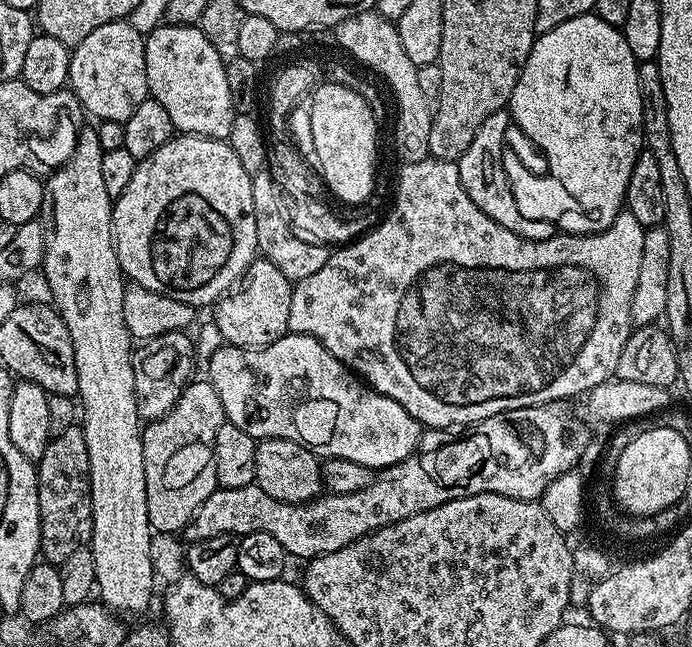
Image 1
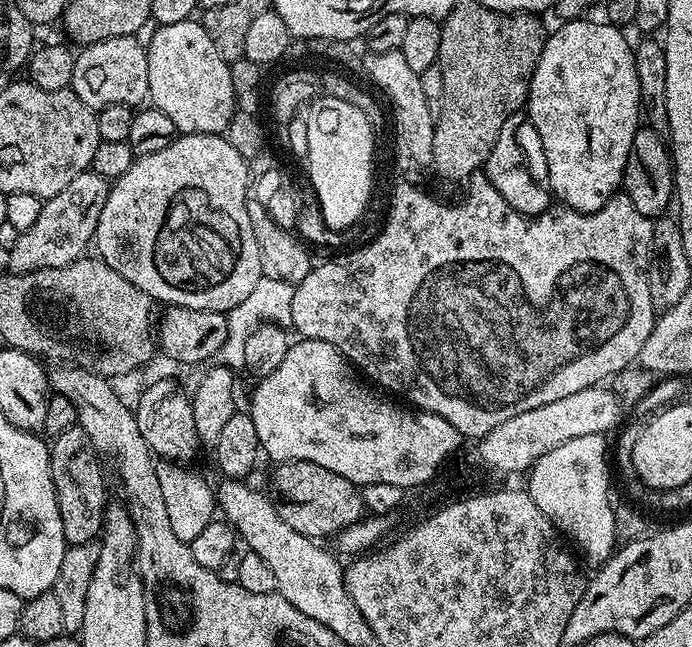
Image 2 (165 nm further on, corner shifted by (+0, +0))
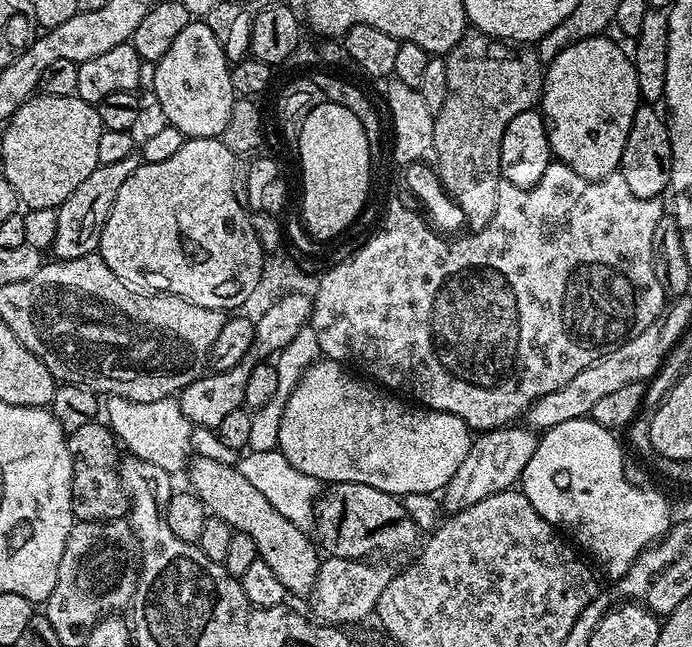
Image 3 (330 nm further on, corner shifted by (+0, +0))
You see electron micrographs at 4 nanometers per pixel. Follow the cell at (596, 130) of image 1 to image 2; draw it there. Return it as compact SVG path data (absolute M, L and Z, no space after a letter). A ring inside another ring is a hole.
M581 18L578 20L565 20L559 26L547 33L544 49L536 63L536 69L530 82L528 91L528 102L526 105L527 119L534 124L538 135L542 138L543 149L546 152L546 163L549 167L547 187L554 193L555 199L565 208L573 208L579 212L597 212L610 202L612 196L621 191L624 182L624 171L626 170L626 158L630 154L630 142L634 142L634 134L642 126L642 109L640 107L640 91L638 90L638 70L634 70L633 45L623 36L617 25L607 22L599 24L596 20Z

